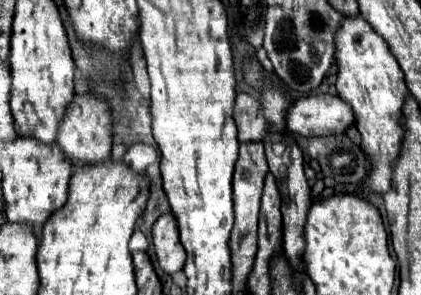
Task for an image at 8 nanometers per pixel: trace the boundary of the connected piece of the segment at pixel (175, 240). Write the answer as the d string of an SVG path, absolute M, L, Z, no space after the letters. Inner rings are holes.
M164 214L154 222L152 238L154 238L152 240L154 252L156 252L160 268L170 276L174 272L182 270L182 266L186 262L186 250L180 242L178 224L176 224L176 218L172 214Z

